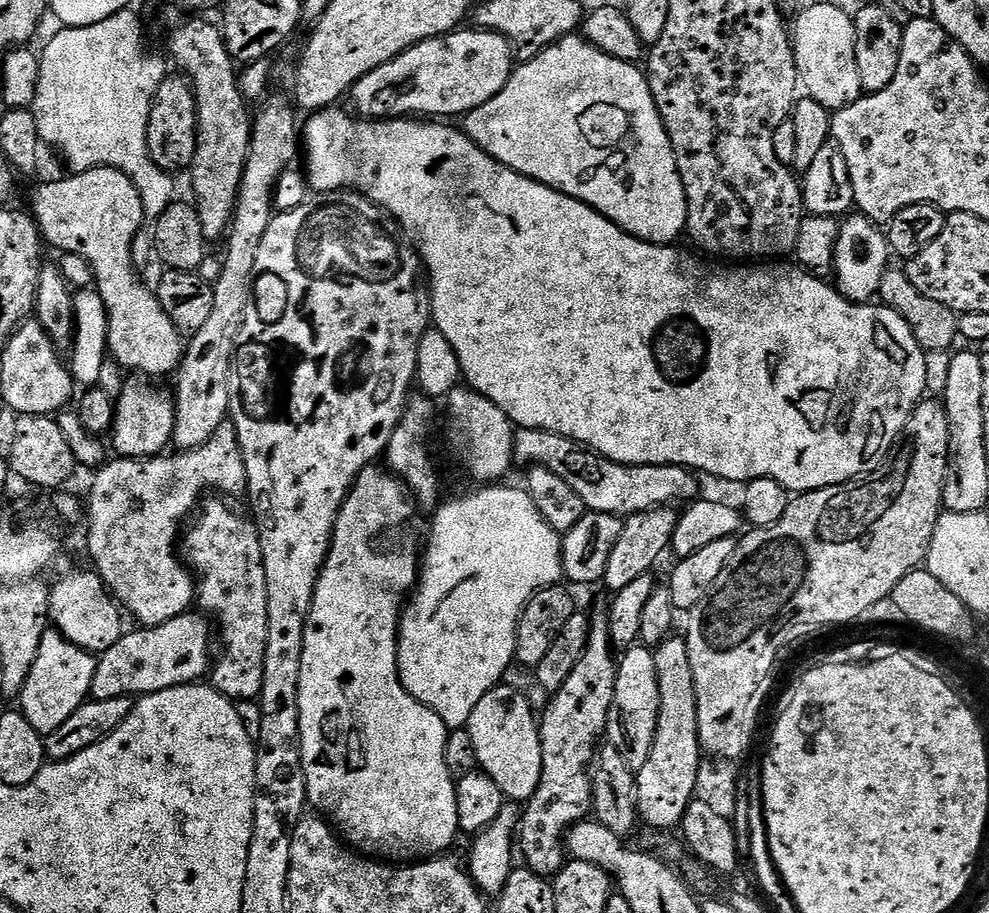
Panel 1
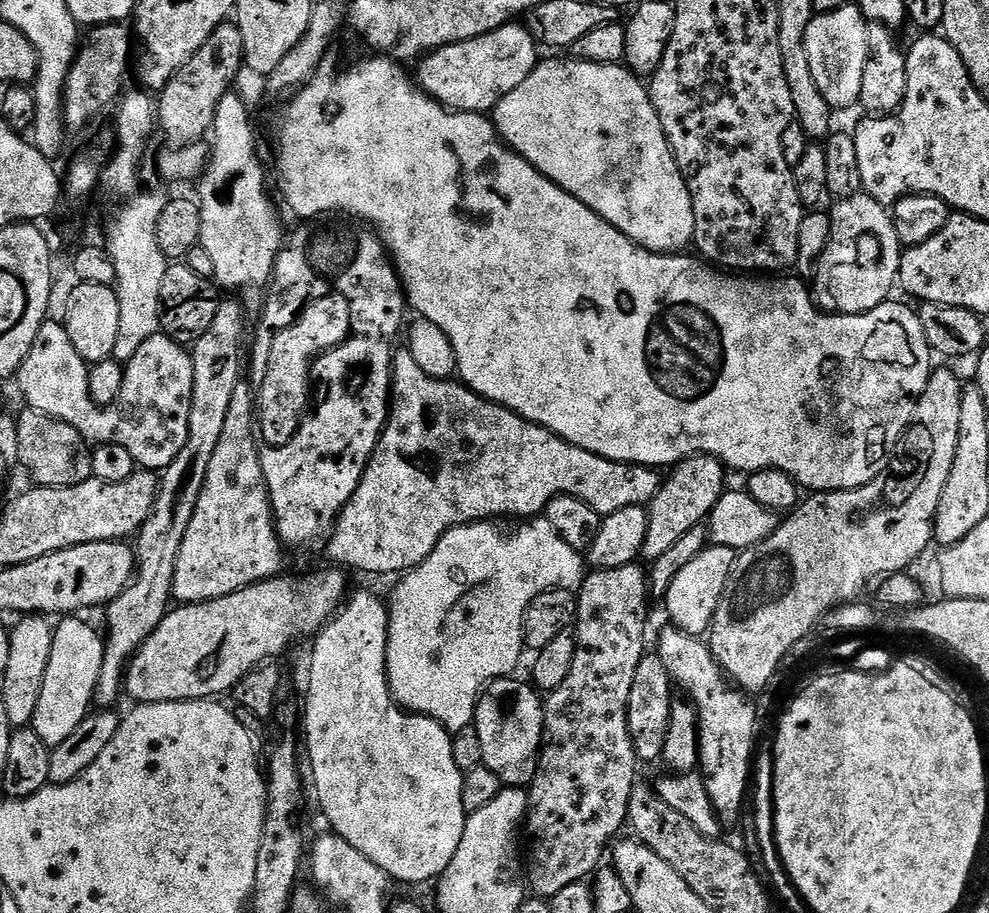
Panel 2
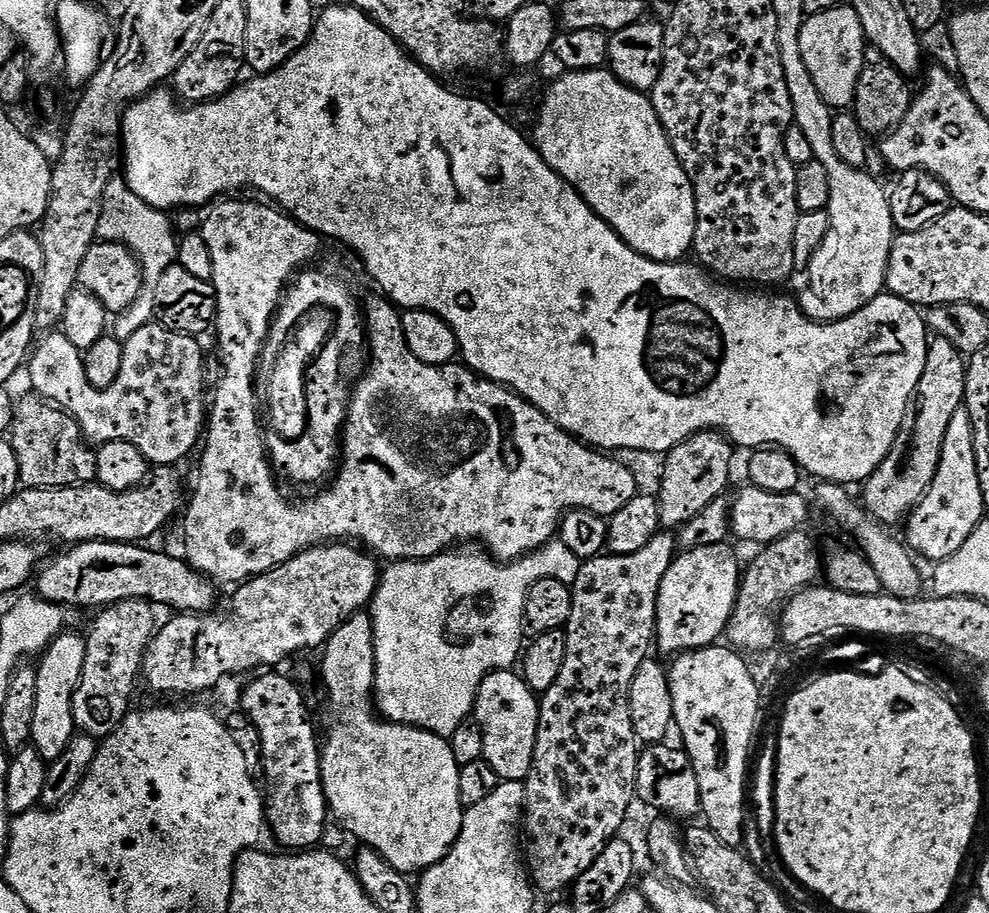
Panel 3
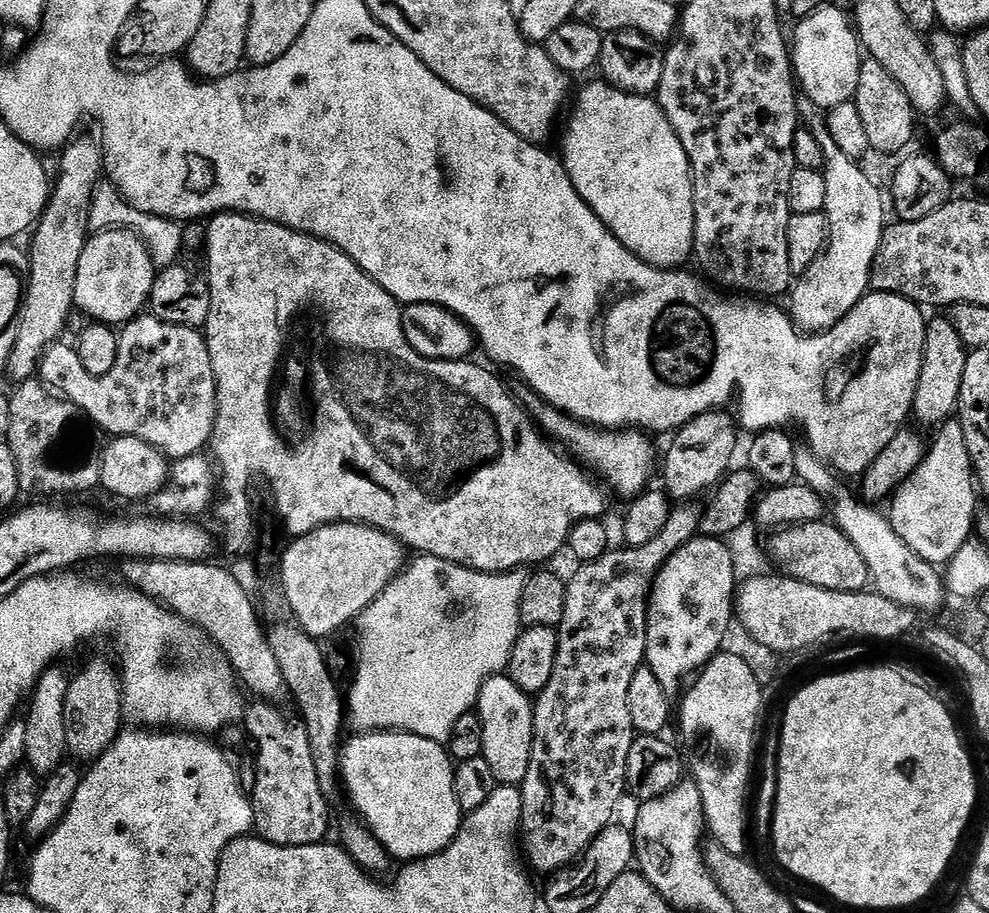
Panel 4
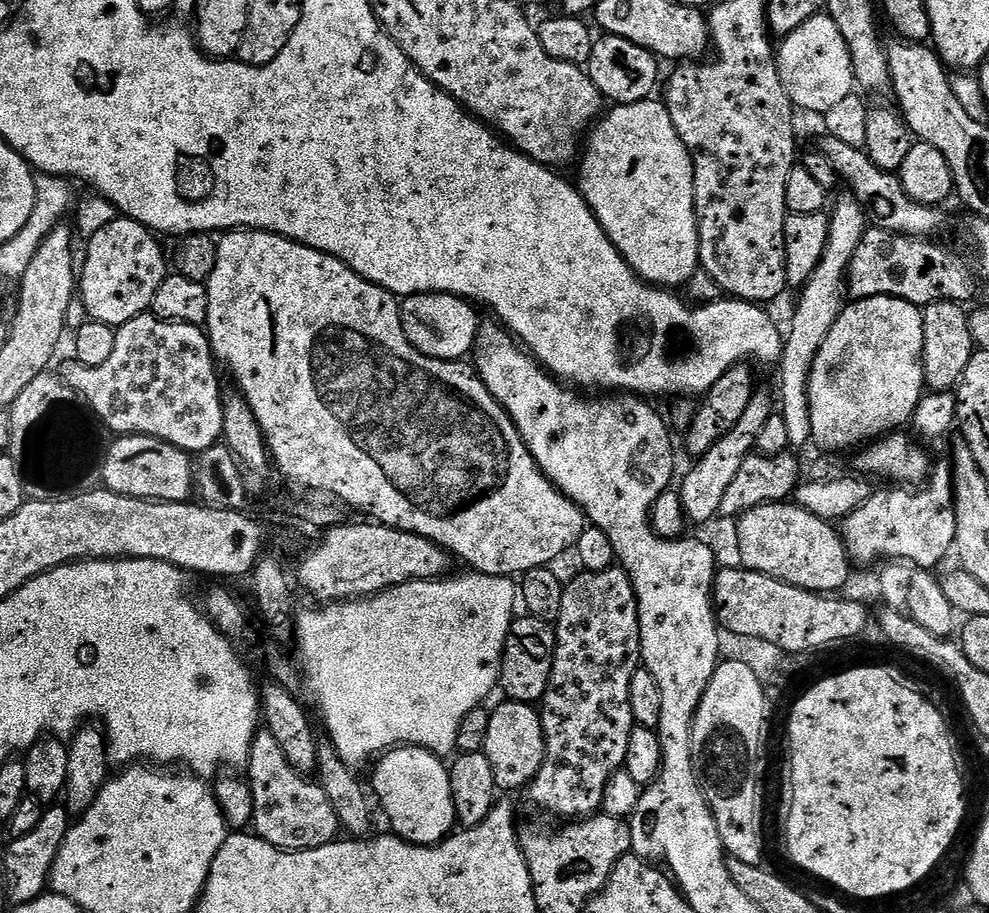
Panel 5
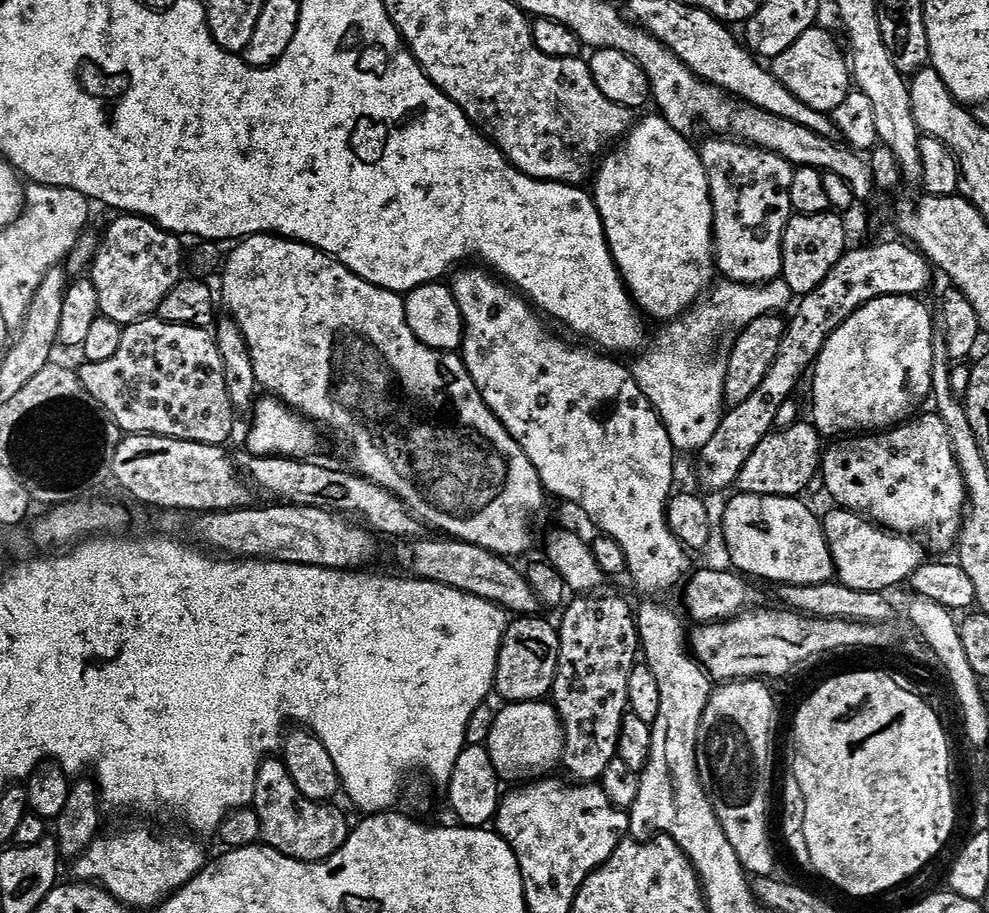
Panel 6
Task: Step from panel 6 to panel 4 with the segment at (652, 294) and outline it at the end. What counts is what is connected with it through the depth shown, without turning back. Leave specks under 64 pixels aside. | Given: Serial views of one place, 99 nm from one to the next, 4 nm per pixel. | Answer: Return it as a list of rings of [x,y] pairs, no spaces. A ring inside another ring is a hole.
[[[605,82],[586,85],[581,90],[580,97],[576,100],[576,113],[573,114],[572,121],[568,124],[568,133],[564,136],[562,159],[570,182],[574,182],[574,190],[578,190],[580,197],[592,207],[596,217],[602,221],[609,232],[614,234],[614,238],[618,238],[618,242],[622,242],[622,246],[626,250],[633,252],[639,260],[646,262],[651,268],[676,270],[687,265],[684,263],[690,260],[694,252],[692,243],[694,242],[694,222],[696,221],[694,194],[692,193],[692,167],[688,161],[686,150],[682,150],[682,142],[678,138],[674,126],[670,126],[670,118],[666,118],[666,114],[660,109],[659,103],[651,95],[628,95],[612,88],[611,85]]]

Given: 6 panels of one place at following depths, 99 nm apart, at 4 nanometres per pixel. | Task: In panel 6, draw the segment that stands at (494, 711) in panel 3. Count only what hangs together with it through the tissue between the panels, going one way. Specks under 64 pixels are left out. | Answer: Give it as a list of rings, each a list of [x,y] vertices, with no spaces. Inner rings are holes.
[[[531,700],[521,704],[505,703],[503,707],[497,711],[486,745],[501,781],[531,782],[555,773],[552,771],[559,769],[564,759],[564,727],[556,705]]]

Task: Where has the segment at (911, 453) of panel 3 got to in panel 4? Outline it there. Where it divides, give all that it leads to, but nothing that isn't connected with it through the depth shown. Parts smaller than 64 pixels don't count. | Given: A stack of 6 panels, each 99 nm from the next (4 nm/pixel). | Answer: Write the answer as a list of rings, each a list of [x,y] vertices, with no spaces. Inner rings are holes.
[[[948,318],[927,321],[922,337],[922,351],[924,353],[922,370],[918,374],[912,410],[915,419],[920,419],[924,424],[940,426],[957,411],[962,378],[970,352],[965,348],[962,338],[958,338],[958,330],[954,330],[951,319]]]

